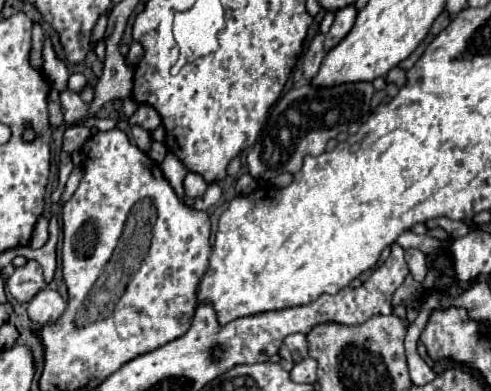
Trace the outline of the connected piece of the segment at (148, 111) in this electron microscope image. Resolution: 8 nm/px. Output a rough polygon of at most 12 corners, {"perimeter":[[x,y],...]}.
{"perimeter":[[141,104],[127,122],[147,132],[159,128],[161,118],[151,106]]}

